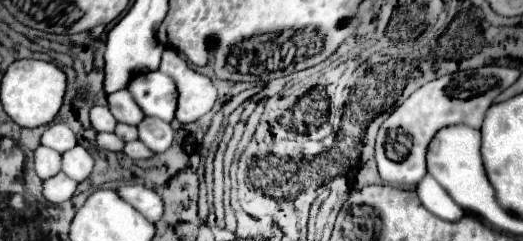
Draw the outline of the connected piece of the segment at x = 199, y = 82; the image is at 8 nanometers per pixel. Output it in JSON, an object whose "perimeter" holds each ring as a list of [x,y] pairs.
{"perimeter":[[[174,49],[164,51],[160,71],[170,75],[176,81],[178,95],[180,95],[176,119],[180,123],[192,123],[214,107],[216,87],[212,85],[212,81],[208,77],[192,71]]]}

